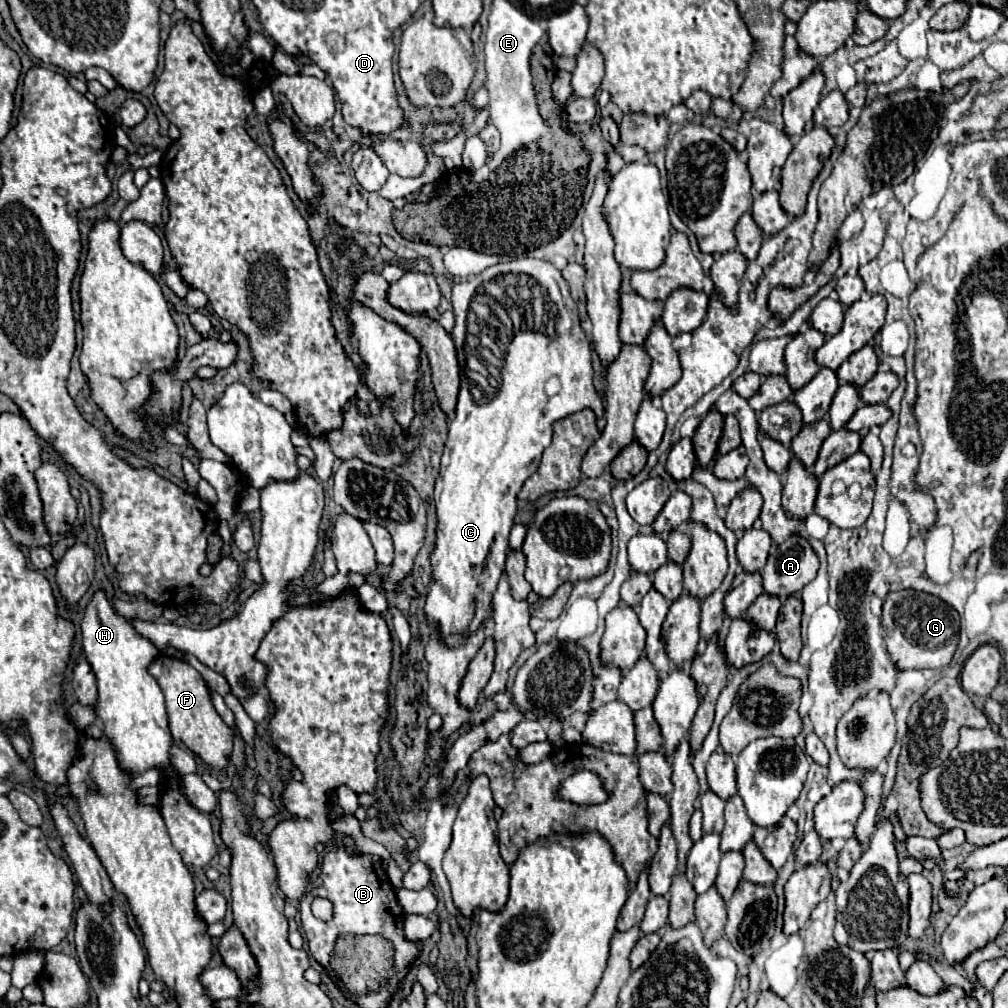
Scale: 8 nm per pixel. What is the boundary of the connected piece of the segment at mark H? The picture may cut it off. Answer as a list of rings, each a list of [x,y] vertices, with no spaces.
[[[104,590],[94,592],[94,596],[90,598],[90,602],[86,606],[86,612],[82,618],[82,648],[96,674],[98,718],[104,724],[104,734],[108,736],[108,740],[114,744],[114,750],[118,752],[120,766],[126,772],[134,772],[134,774],[142,774],[144,770],[156,768],[156,766],[170,766],[168,750],[172,744],[172,736],[168,730],[164,694],[162,694],[158,682],[148,674],[148,666],[158,656],[158,648],[152,642],[148,642],[148,638],[144,638],[142,634],[136,634],[130,620],[126,620],[124,616],[118,614],[118,610],[114,608],[112,600],[106,596]]]

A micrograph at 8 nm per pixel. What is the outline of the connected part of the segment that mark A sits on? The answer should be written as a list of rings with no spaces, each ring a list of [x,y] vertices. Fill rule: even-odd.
[[[792,536],[780,546],[772,546],[768,564],[760,570],[764,594],[778,596],[780,600],[798,594],[816,578],[818,566],[818,558],[808,540],[800,536]]]

